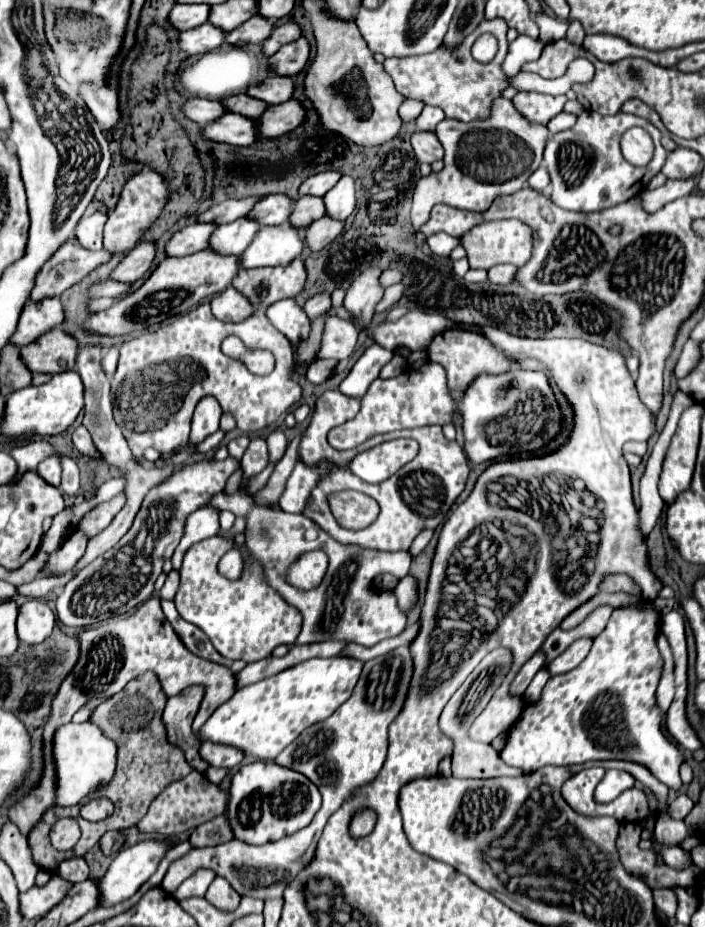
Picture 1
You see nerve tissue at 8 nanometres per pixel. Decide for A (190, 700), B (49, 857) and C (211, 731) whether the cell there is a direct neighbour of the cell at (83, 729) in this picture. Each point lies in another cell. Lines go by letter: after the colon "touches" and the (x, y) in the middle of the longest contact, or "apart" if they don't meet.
A: apart
B: touches (115, 756)
C: apart

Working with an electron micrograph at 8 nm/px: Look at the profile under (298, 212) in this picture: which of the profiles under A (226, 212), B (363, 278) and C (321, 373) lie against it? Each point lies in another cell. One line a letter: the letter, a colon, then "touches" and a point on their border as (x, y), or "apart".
A: apart
B: apart
C: apart

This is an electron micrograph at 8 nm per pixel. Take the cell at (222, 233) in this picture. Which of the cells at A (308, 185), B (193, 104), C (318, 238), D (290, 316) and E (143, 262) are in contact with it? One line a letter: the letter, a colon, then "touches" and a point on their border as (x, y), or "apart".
A: apart
B: apart
C: apart
D: apart
E: apart

